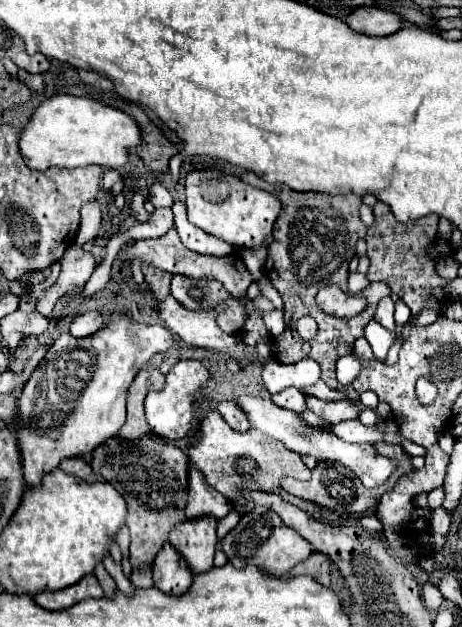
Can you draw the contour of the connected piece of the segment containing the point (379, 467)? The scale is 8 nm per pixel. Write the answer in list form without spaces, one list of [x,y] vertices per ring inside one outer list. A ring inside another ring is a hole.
[[[246,395],[246,397],[236,399],[236,405],[240,405],[240,409],[244,409],[252,429],[260,429],[262,433],[282,441],[288,449],[292,449],[296,453],[304,453],[304,455],[312,455],[316,459],[326,459],[326,461],[336,461],[336,463],[346,465],[348,469],[352,469],[356,473],[356,477],[362,481],[364,487],[382,485],[390,477],[390,473],[396,469],[396,463],[388,457],[382,457],[378,453],[374,453],[374,447],[370,443],[354,445],[354,443],[346,443],[346,441],[334,437],[332,433],[326,433],[326,431],[320,431],[320,429],[308,429],[306,423],[296,413],[292,413],[288,409],[280,409],[268,397]]]

